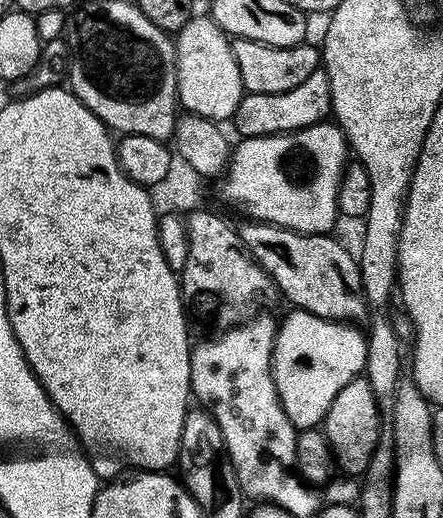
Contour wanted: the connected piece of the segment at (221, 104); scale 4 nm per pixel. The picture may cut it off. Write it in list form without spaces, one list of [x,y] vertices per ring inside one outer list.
[[[193,17],[176,35],[178,101],[189,114],[215,121],[229,120],[242,100],[240,69],[230,48],[231,40],[209,17]]]

